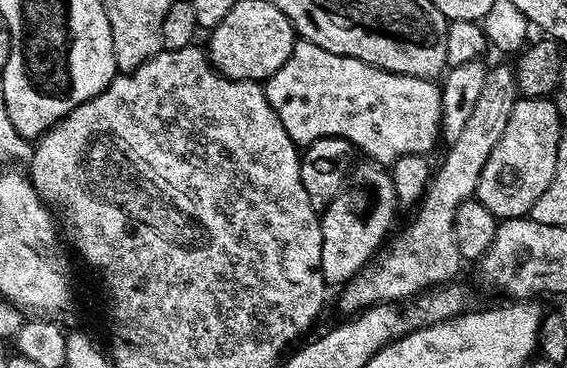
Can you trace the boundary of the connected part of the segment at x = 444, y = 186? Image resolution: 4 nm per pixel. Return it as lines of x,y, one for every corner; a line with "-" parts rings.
509,63
498,64
495,68
493,65
487,71
480,98
465,123
460,138
448,145
442,165
439,168
437,165
436,171
431,175
430,184
416,205
418,213
415,214
414,221
400,236
395,235
389,241
390,249
388,244
377,259
367,264
341,289
342,297
338,304
346,314
357,314
364,308
371,308
373,304
409,300
419,292
449,284
457,277
454,275
464,267
464,261
456,246
454,233
456,206
477,193
480,170
484,168
484,162
488,162
488,154
492,154
496,142
500,142
500,138
506,133
512,106
518,99
520,93
513,67

